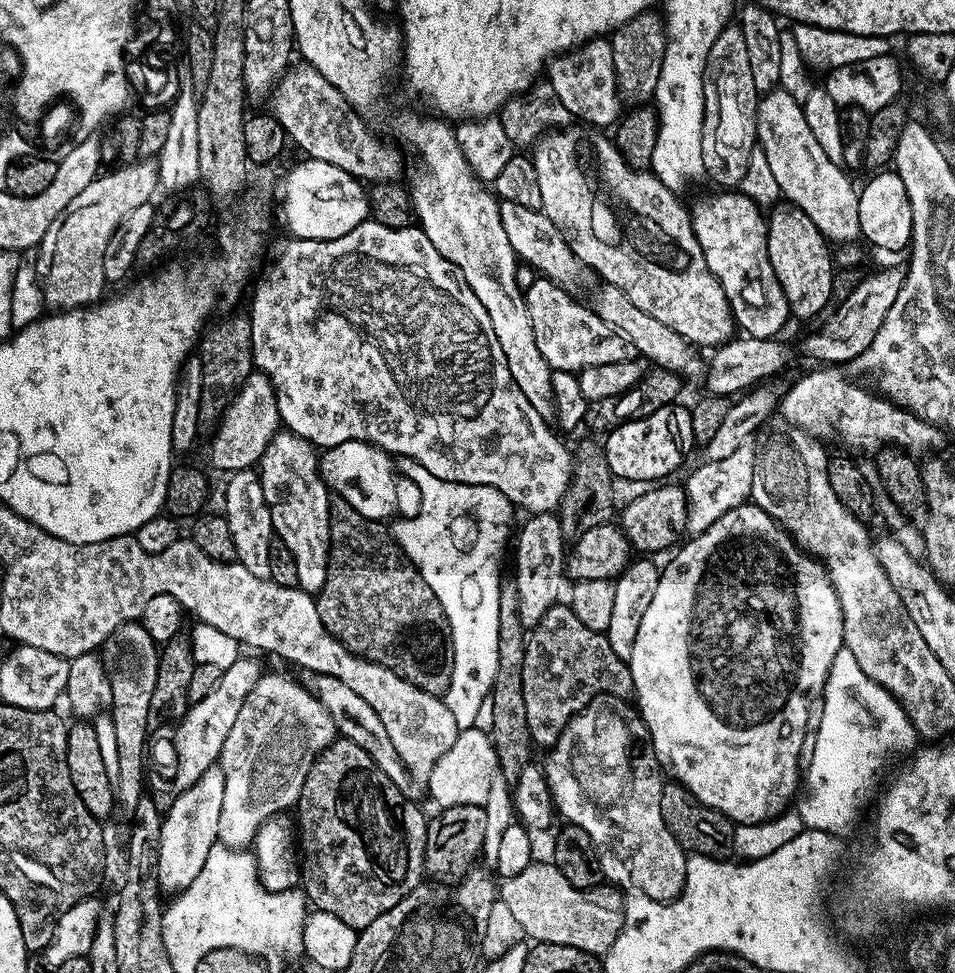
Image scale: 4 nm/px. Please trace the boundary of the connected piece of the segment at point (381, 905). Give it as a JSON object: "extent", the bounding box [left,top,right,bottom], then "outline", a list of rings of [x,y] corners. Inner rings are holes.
{"extent":[298,738,429,930],"outline":[[[343,738],[333,740],[310,766],[298,801],[298,809],[300,808],[298,848],[302,853],[302,891],[307,903],[313,909],[326,914],[334,914],[334,918],[342,918],[342,922],[346,922],[346,926],[359,930],[370,926],[370,922],[374,922],[374,918],[378,918],[378,914],[386,914],[386,910],[398,906],[398,902],[402,902],[402,898],[409,896],[426,876],[424,851],[426,850],[426,838],[428,837],[429,817],[424,816],[423,810],[415,804],[416,802],[415,799],[404,796],[402,790],[398,790],[398,786],[394,786],[394,782],[390,782],[390,778],[386,778],[386,774],[382,774],[382,770],[374,762],[374,758],[370,758],[370,754],[366,754],[366,750],[362,750],[362,746]]]}

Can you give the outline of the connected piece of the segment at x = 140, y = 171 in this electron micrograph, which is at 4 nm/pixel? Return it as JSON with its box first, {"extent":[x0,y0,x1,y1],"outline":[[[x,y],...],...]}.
{"extent":[35,158,161,309],"outline":[[[152,158],[137,161],[137,164],[98,175],[82,194],[62,210],[40,240],[35,249],[36,272],[49,309],[82,308],[97,303],[105,295],[102,261],[106,259],[110,234],[118,230],[122,218],[126,218],[130,210],[138,210],[138,206],[149,203],[153,199],[151,196],[161,187],[157,161]]]}

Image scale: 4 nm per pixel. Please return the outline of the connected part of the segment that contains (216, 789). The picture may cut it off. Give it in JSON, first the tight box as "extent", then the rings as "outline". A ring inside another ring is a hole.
{"extent":[158,766,224,894],"outline":[[[219,766],[208,768],[196,782],[184,792],[175,793],[168,812],[163,813],[160,849],[158,850],[158,882],[165,893],[179,894],[194,880],[198,870],[206,864],[206,854],[217,843],[218,814],[222,810],[224,772]]]}

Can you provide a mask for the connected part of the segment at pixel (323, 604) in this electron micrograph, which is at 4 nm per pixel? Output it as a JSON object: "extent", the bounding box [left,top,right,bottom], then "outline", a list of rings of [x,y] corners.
{"extent":[314,498,454,697],"outline":[[[339,498],[328,509],[332,543],[328,573],[322,590],[314,596],[322,626],[355,656],[386,666],[431,696],[443,697],[450,686],[454,654],[442,602],[381,521],[358,514]]]}

